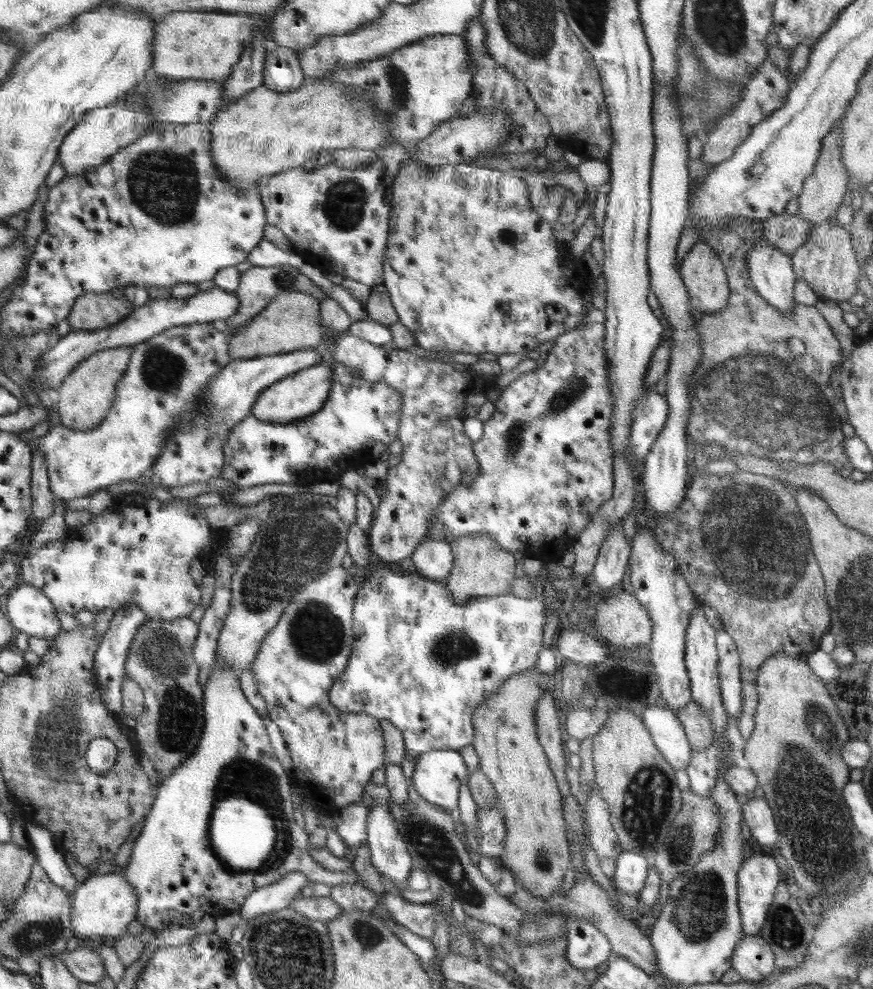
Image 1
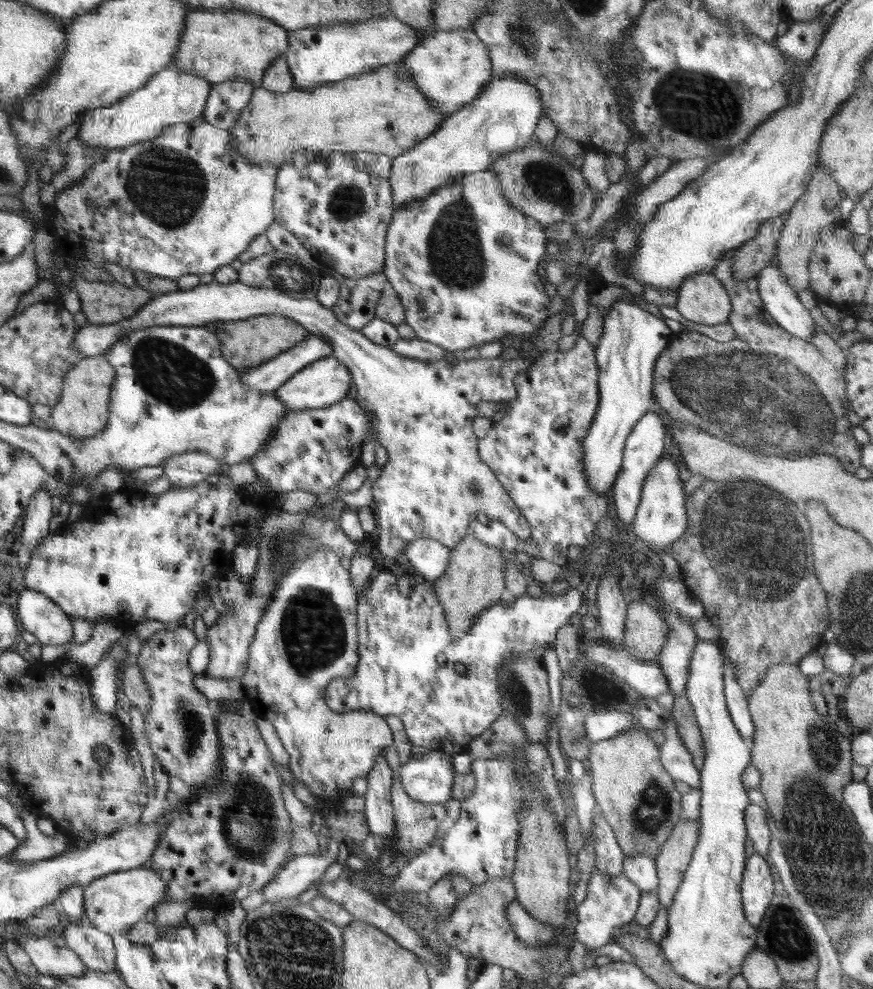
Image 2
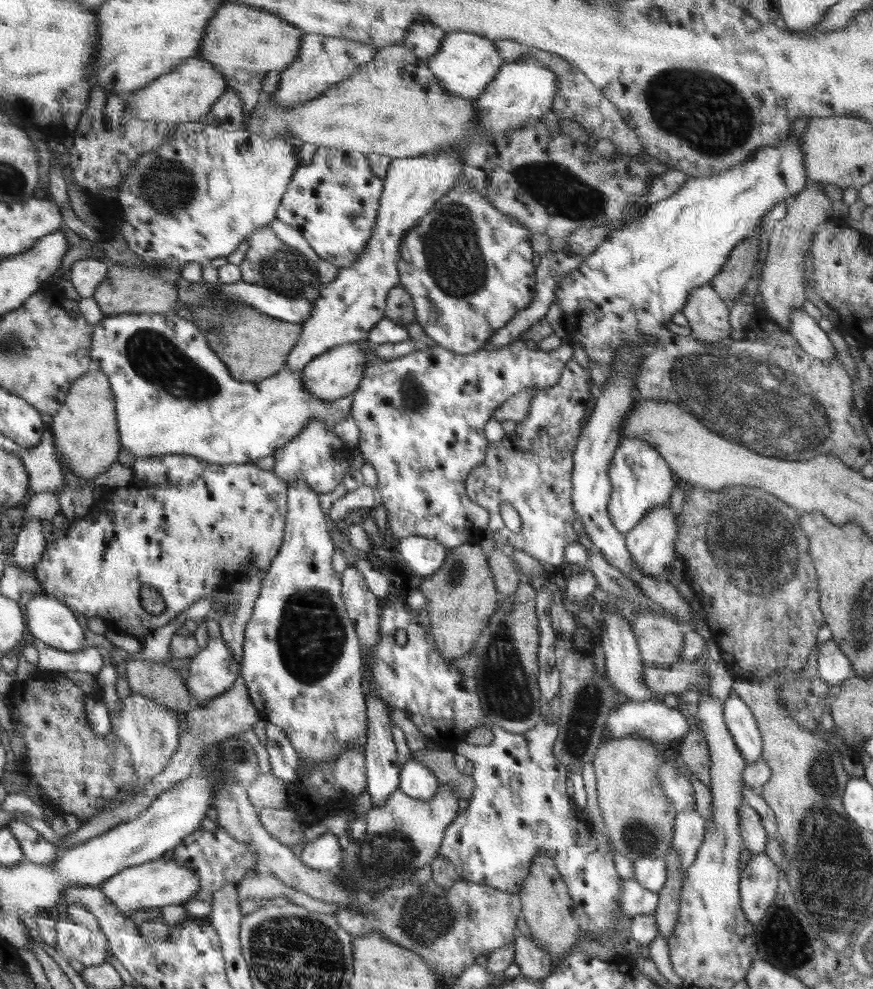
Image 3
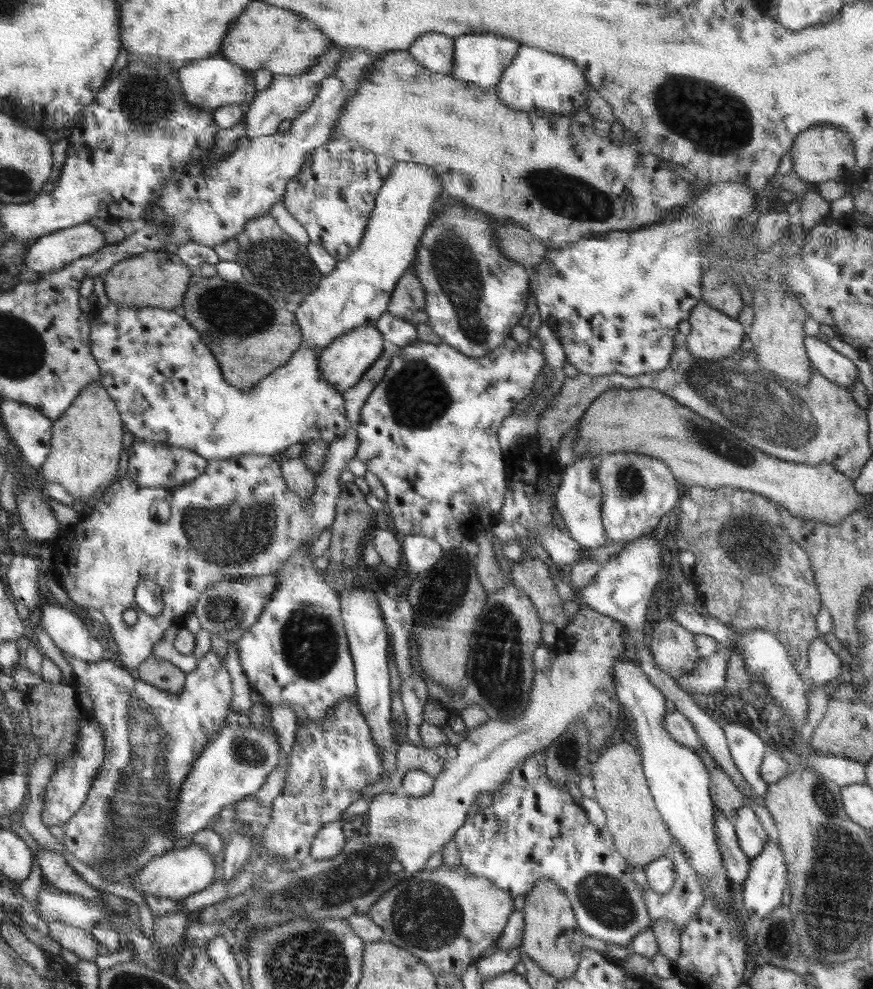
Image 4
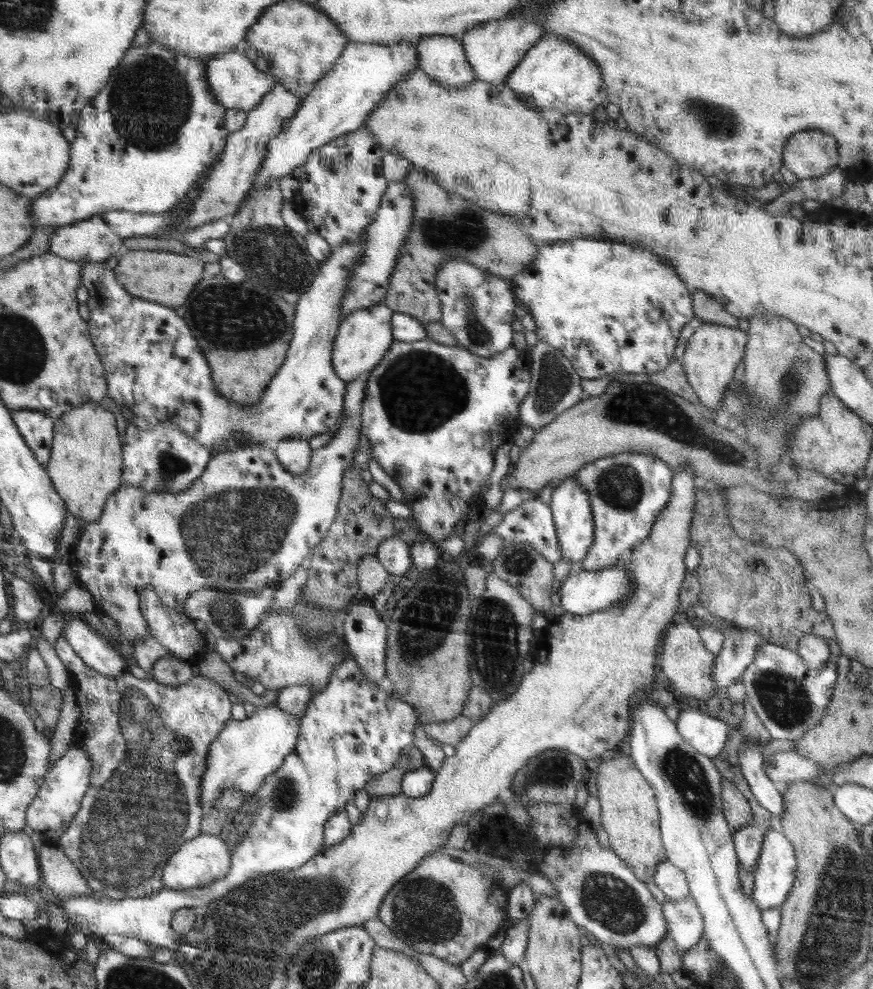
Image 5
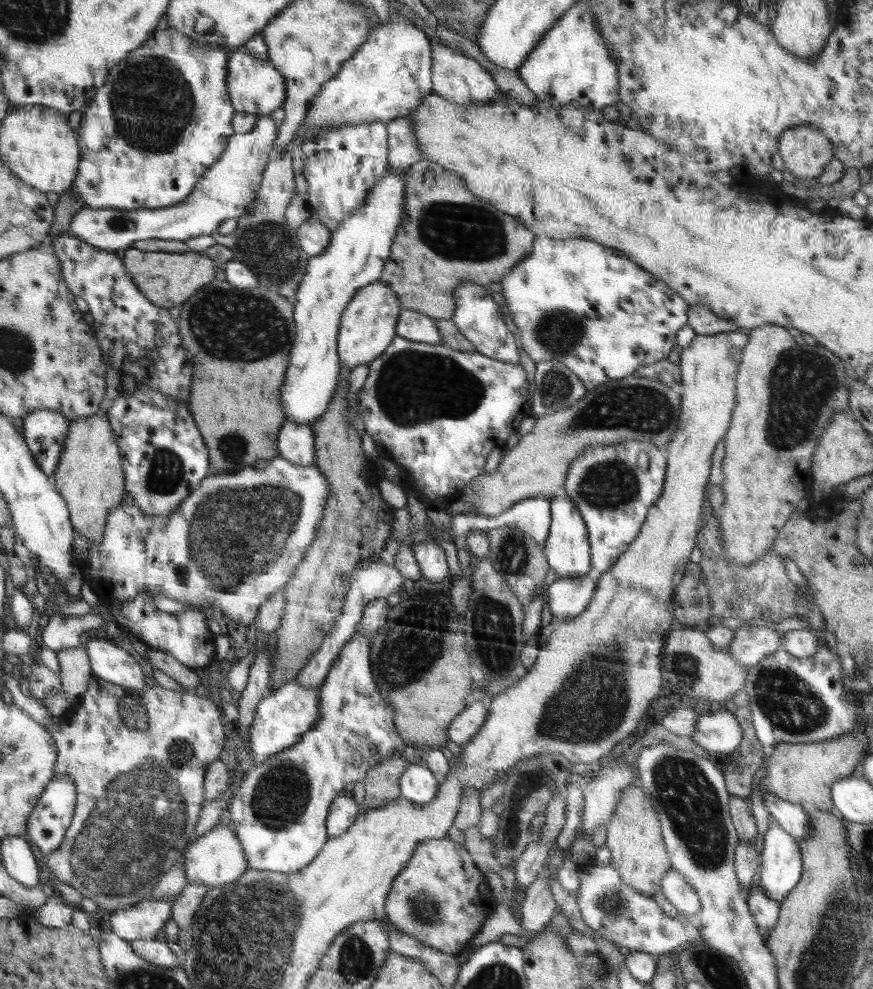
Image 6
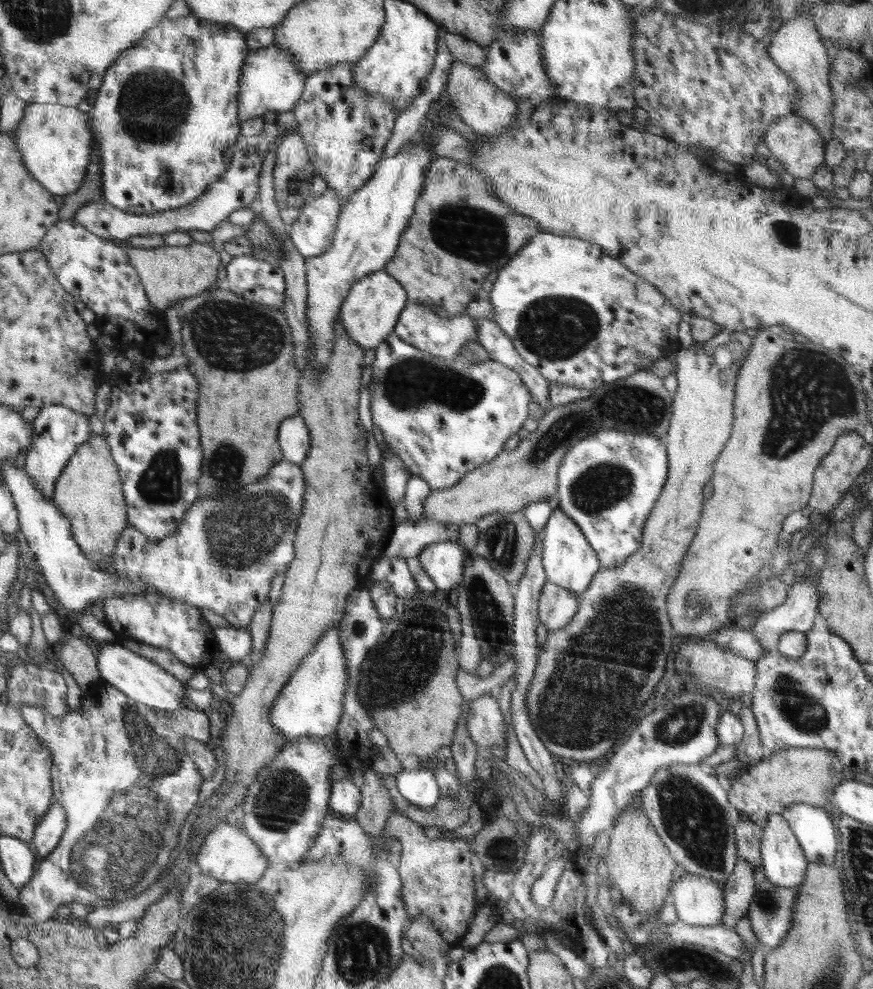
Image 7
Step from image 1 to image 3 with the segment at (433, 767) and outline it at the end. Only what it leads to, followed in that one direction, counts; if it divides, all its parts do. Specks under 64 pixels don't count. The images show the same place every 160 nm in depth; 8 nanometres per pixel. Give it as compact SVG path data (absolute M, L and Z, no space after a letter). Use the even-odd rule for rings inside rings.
M409 759L401 766L399 789L413 799L430 800L439 789L436 775L416 759Z

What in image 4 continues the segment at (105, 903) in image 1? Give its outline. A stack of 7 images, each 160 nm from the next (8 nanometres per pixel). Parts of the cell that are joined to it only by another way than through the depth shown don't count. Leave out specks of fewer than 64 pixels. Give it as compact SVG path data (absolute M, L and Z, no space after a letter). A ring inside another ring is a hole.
M186 841L179 848L151 859L151 863L144 867L142 872L134 876L136 884L132 884L132 887L138 893L182 901L204 891L204 888L208 888L208 886L215 883L216 878L219 876L219 860L211 856L210 849Z

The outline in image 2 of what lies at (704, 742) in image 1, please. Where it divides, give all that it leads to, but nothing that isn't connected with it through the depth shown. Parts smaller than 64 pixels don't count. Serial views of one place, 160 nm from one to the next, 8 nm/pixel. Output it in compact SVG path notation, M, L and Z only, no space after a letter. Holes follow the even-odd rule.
M685 695L676 696L670 716L674 719L682 743L688 749L694 766L703 767L705 748L693 708Z

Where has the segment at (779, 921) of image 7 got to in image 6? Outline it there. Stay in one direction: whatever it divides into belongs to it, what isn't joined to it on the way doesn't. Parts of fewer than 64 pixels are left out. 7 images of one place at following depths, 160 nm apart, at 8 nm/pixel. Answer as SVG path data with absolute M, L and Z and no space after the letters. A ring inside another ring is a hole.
M750 886L746 892L747 906L751 911L752 918L758 924L761 932L769 933L774 930L778 916L780 916L780 903L764 895L758 886Z

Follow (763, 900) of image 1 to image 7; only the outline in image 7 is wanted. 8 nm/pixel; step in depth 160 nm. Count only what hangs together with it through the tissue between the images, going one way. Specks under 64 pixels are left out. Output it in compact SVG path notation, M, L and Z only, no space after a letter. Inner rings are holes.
M779 814L767 816L761 836L761 862L766 881L791 888L800 886L808 868L799 840L786 819Z

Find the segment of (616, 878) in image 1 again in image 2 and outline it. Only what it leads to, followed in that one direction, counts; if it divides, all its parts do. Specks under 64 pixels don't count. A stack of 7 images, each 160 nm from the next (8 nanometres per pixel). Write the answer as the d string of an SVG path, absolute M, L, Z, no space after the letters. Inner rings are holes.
M646 855L625 856L623 874L641 891L657 890L659 879L655 859Z

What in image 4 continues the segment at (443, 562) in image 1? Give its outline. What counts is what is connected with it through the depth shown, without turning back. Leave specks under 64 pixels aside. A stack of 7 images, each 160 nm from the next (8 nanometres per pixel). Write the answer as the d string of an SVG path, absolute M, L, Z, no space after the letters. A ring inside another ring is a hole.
M421 534L406 535L401 538L401 551L412 572L422 572L432 568L443 555L444 549L434 539Z

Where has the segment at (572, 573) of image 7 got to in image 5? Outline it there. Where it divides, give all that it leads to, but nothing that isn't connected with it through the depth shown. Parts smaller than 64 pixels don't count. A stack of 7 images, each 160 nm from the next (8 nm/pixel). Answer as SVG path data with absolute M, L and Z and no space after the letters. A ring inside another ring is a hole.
M573 477L563 480L552 493L551 511L563 559L571 563L572 569L577 569L594 542L594 520L588 493Z

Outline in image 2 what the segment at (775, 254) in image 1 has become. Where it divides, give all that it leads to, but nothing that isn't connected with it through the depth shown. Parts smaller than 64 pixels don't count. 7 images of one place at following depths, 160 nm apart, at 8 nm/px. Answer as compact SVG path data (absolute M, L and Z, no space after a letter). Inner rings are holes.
M772 261L756 276L763 307L790 334L808 340L814 332L814 315L804 308L797 292L789 286L783 272Z

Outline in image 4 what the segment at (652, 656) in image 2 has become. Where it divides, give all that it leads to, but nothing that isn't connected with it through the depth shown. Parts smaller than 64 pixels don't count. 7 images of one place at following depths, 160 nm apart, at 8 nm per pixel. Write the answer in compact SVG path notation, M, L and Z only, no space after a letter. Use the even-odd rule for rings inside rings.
M672 618L656 622L649 642L654 663L675 680L692 672L702 660L694 637L693 632L682 628Z

